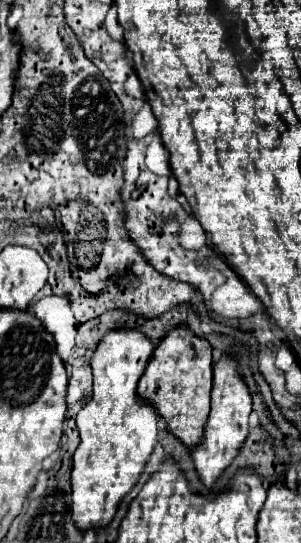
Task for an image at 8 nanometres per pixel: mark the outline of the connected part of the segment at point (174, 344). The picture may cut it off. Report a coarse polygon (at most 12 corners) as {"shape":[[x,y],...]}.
{"shape":[[168,330],[140,396],[188,448],[210,412],[212,346]]}

